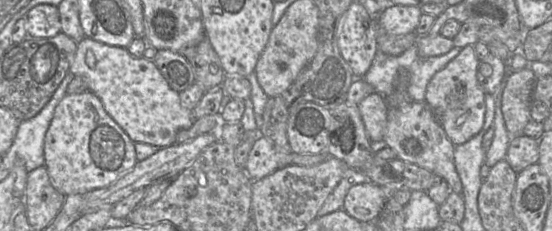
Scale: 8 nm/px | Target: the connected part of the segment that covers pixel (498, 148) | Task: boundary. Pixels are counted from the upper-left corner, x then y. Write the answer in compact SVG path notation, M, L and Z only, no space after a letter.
M507 67L506 75L500 84L499 90L493 94L495 100L495 131L491 146L485 155L485 164L487 164L489 167L493 167L497 162L505 159L510 141L512 139L506 129L505 120L501 109L502 93L507 83L509 72L510 69Z

